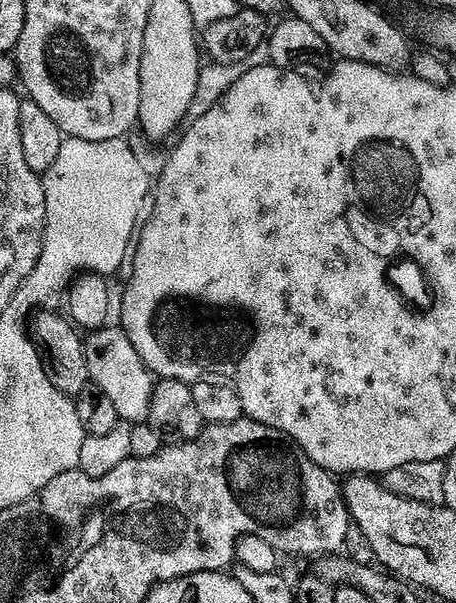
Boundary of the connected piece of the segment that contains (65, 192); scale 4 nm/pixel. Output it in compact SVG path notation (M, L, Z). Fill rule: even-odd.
M125 140L66 143L58 154L56 151L49 170L43 174L47 196L44 257L57 258L54 271L85 270L81 272L101 276L101 226L105 226L109 276L116 275L125 257L130 257L142 221L141 209L146 209L150 201L150 176ZM104 150L105 155L101 155ZM101 194L105 194L105 222L101 222Z

